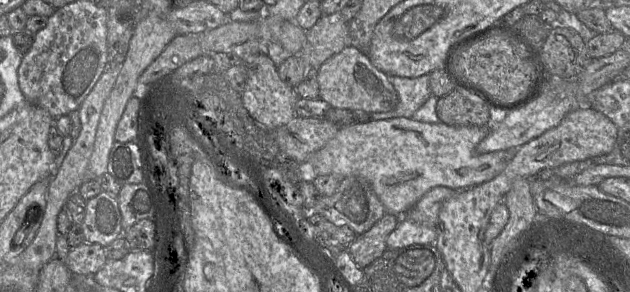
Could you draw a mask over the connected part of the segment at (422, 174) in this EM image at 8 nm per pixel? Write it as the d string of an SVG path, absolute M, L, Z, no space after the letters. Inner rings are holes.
M398 117L384 120L355 122L340 127L337 134L303 163L289 166L285 174L296 184L298 172L305 169L311 176L335 175L340 178L359 176L369 182L385 211L403 217L420 198L437 186L467 189L498 176L514 156L516 149L478 153L477 145L489 134L490 126L450 126L443 122L426 123L413 118Z

